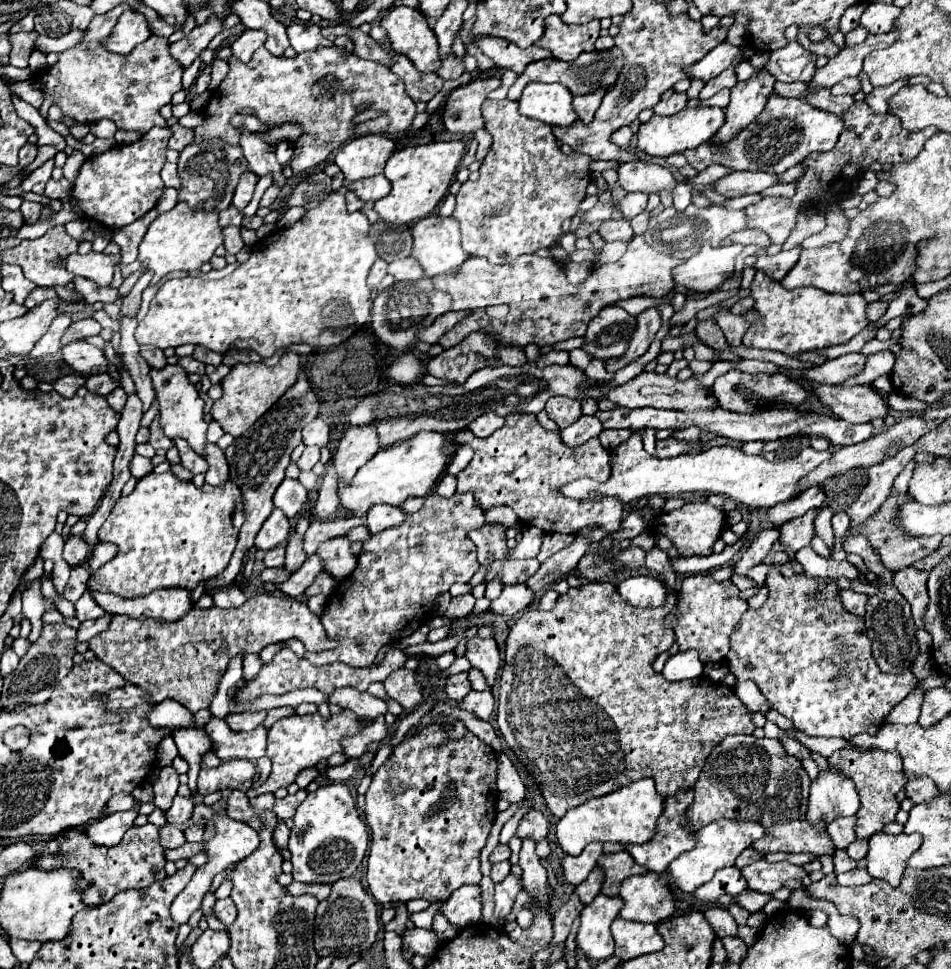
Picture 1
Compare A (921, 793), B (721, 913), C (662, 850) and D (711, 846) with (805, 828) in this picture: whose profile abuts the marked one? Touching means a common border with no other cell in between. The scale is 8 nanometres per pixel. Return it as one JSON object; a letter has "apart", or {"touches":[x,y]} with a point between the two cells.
{"A":"apart","B":"apart","C":{"touches":[685,812]},"D":{"touches":[737,819]}}

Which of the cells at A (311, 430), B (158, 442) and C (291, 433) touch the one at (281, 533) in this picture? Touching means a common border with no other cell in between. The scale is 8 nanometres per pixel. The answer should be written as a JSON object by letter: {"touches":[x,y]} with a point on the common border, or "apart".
{"A":"apart","B":"apart","C":{"touches":[262,525]}}

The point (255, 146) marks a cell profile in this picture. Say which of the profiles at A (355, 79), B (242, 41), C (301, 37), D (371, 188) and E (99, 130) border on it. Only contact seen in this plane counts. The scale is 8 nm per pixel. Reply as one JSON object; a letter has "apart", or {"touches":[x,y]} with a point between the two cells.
{"A":{"touches":[261,139]},"B":"apart","C":"apart","D":"apart","E":"apart"}

